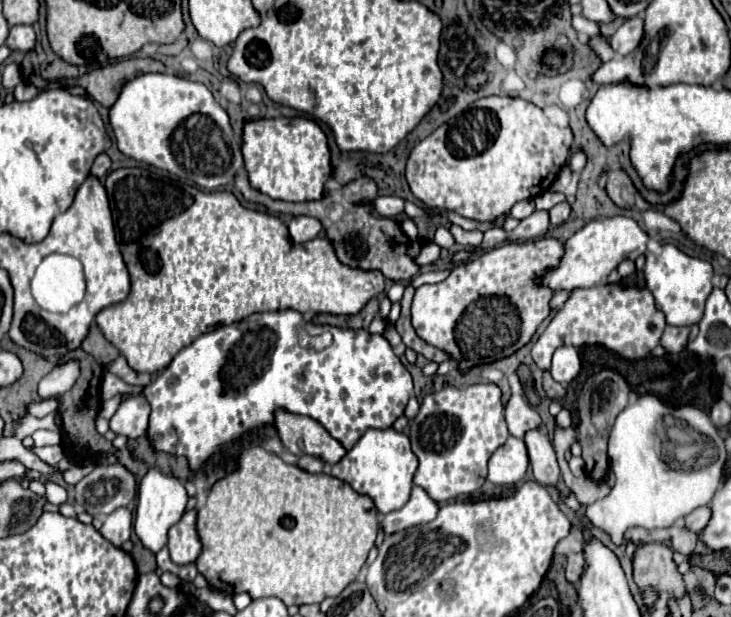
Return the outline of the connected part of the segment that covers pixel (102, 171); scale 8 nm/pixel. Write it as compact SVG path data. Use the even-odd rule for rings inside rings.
M104 153L104 155L98 155L98 157L96 157L96 161L94 161L94 165L92 165L90 175L92 175L92 177L96 177L96 179L100 179L100 181L104 181L104 177L106 177L108 169L110 169L110 159L108 159L108 155Z

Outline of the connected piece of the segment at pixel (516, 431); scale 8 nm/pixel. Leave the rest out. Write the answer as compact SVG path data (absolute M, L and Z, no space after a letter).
M512 395L506 403L506 423L508 429L514 437L524 437L524 431L536 427L536 423L540 423L540 415L536 413L536 409L532 409L524 397L520 395Z

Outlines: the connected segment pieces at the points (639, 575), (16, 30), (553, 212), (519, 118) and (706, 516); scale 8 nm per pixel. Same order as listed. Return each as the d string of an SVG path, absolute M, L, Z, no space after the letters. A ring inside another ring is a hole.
M660 543L640 545L632 559L632 569L634 583L640 589L654 585L658 591L666 591L672 597L680 597L684 591L682 575L678 573L672 561L672 551L666 545Z
M14 25L6 41L6 45L12 51L32 51L34 43L36 43L36 35L30 25Z
M566 201L558 203L556 207L550 209L550 223L552 225L562 225L568 217L570 217L570 205Z
M482 97L440 125L408 155L406 181L428 207L492 221L522 199L548 191L570 157L572 131L554 125L540 107L518 97Z
M706 505L706 507L698 507L696 511L692 511L692 515L688 515L688 517L684 519L684 525L686 525L688 529L692 529L694 533L700 533L700 531L708 525L710 517L712 517L712 509L710 509L708 505Z

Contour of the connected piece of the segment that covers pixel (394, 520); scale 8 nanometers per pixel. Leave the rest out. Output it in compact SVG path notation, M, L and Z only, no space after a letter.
M414 485L410 501L402 509L384 515L382 527L386 533L396 533L414 525L422 525L432 521L438 515L438 509L438 503L422 487Z

